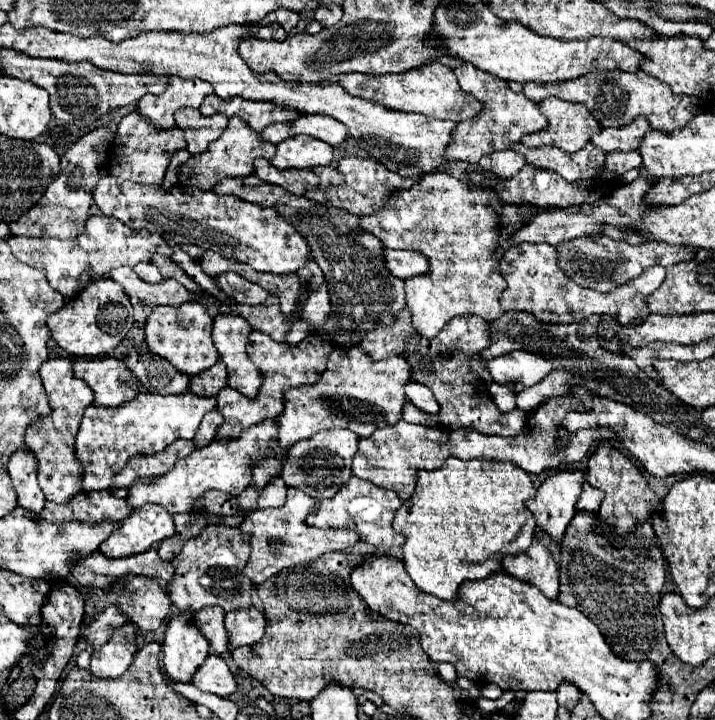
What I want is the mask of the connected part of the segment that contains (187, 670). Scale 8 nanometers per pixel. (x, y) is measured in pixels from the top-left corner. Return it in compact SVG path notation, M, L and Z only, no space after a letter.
M181 613L167 621L163 663L167 677L173 681L191 681L195 669L209 655L209 641L203 639L191 617L193 613Z

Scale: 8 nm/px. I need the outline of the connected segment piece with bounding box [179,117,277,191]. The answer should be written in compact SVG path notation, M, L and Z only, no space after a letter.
M231 117L223 135L217 141L213 141L207 151L203 151L199 155L191 155L191 159L181 167L179 181L185 187L197 187L197 189L209 191L223 177L247 177L247 175L251 175L253 173L253 159L257 155L265 157L265 159L273 159L275 149L277 147L271 145L269 141L259 141L259 133L255 129L251 129L241 117Z

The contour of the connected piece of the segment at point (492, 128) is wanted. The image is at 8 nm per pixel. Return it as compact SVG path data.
M461 63L455 69L455 75L461 89L467 89L473 97L489 97L489 99L483 101L481 113L477 113L471 121L463 121L455 127L455 131L451 133L451 143L443 153L447 161L465 161L477 165L483 155L493 153L497 149L513 147L515 143L519 143L523 135L541 131L547 125L547 119L539 113L537 103L523 97L523 93L513 93L507 81L491 73L483 73L481 69L475 69L475 65L467 65L467 63Z

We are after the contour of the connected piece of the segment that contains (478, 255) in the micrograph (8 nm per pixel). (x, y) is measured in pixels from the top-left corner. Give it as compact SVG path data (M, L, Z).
M435 171L423 175L421 183L413 185L411 189L399 191L395 197L390 197L385 207L391 207L391 249L421 251L431 265L429 273L409 277L405 281L407 307L411 309L413 327L419 335L433 339L449 319L460 315L479 315L485 321L493 321L503 315L499 297L507 285L499 273L500 259L513 245L507 241L507 235L523 225L523 219L517 217L515 205L501 203L489 189L475 189L447 173Z

